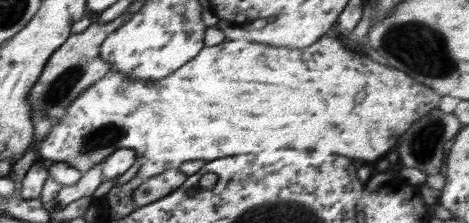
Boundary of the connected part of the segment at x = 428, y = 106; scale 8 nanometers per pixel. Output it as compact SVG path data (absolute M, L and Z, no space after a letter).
M324 34L316 44L304 48L304 50L276 50L276 48L270 48L270 46L262 46L262 44L256 44L256 42L246 42L246 40L225 40L222 44L216 46L206 46L202 48L202 52L195 56L189 62L186 62L180 70L174 70L170 76L160 78L160 80L142 79L140 77L132 77L123 74L122 72L110 72L107 73L100 80L96 81L90 87L86 87L86 90L82 91L68 109L66 113L62 115L62 119L58 123L54 124L49 130L49 133L39 142L38 159L39 160L52 160L52 162L66 162L70 166L74 166L80 170L80 172L88 172L92 166L100 164L103 160L106 160L114 152L114 150L120 150L120 148L130 148L136 152L136 163L168 163L178 162L178 164L170 164L171 166L179 166L186 160L216 160L216 158L222 158L222 156L232 156L232 154L254 154L254 152L262 152L262 150L280 150L280 148L298 148L298 150L312 150L316 148L318 144L322 144L324 140L324 154L342 154L342 156L348 156L348 158L364 158L364 160L376 160L380 158L382 154L386 154L392 146L398 144L398 138L402 136L402 132L406 132L406 128L422 118L422 114L430 112L432 108L438 106L438 100L440 100L440 94L418 84L416 80L412 80L410 76L406 76L404 72L398 72L394 68L386 68L386 66L380 66L378 62L370 60L370 58L364 58L364 56L356 56L354 54L354 60L352 60L352 52L344 48L344 44L330 36Z

